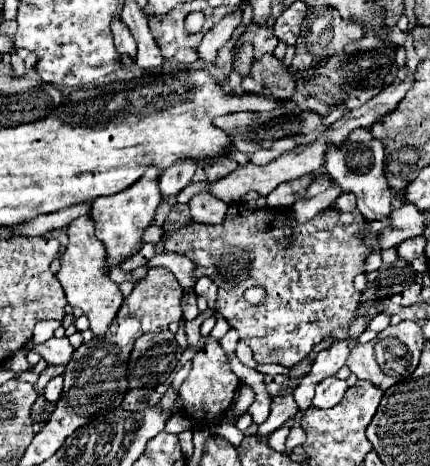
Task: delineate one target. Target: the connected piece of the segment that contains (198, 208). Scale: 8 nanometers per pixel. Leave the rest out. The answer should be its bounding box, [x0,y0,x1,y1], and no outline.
[190,192,226,224]

